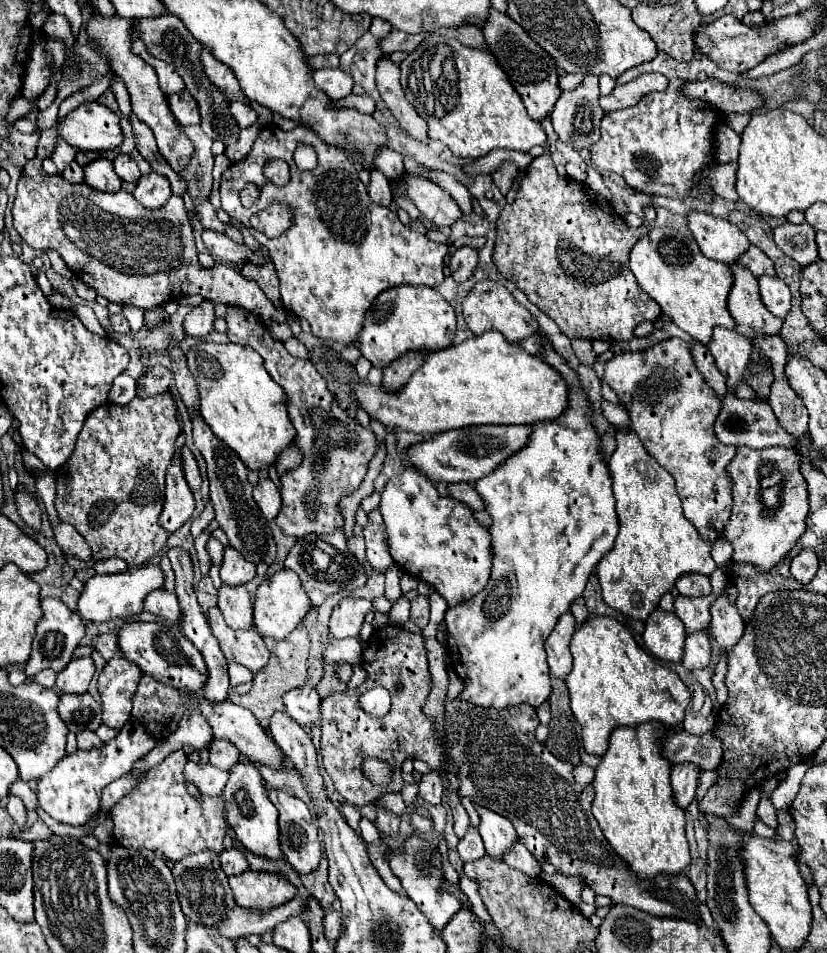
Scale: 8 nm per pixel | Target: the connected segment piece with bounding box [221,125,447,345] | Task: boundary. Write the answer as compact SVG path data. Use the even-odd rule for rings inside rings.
M275 125L263 127L247 159L233 163L229 171L223 173L221 207L231 219L239 219L251 227L253 237L267 247L281 281L283 307L307 319L311 333L319 339L331 339L345 345L357 343L365 311L381 291L397 285L437 287L443 283L443 257L447 245L429 241L427 235L405 227L389 207L375 205L367 195L367 187L359 181L351 159L341 149L325 145L309 127L297 125L289 133ZM299 143L311 145L319 155L319 163L313 171L299 171L295 167L293 149ZM273 159L283 159L291 167L291 181L283 187L267 183L263 175L263 167ZM243 183L263 185L261 197L251 209L245 209L239 201ZM275 201L293 207L295 225L281 237L267 239L261 231L251 227L249 217Z

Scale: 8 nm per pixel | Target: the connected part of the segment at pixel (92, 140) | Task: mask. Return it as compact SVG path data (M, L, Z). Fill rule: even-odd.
M85 101L81 107L73 109L61 123L59 133L67 143L79 147L81 151L111 151L123 143L119 117L99 101Z

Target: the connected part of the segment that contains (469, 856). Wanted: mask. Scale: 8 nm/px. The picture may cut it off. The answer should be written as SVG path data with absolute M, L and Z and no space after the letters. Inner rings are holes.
M467 827L467 831L465 831L465 835L459 839L459 855L461 855L461 859L463 861L473 861L473 859L479 859L479 857L483 857L483 853L485 853L485 847L483 847L483 839L481 839L481 835L477 833L477 829L475 827Z

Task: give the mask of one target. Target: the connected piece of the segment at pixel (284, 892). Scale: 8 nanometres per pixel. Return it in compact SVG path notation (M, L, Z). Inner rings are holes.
M251 869L229 877L229 887L233 891L235 903L245 909L267 911L295 897L295 887L285 877Z

